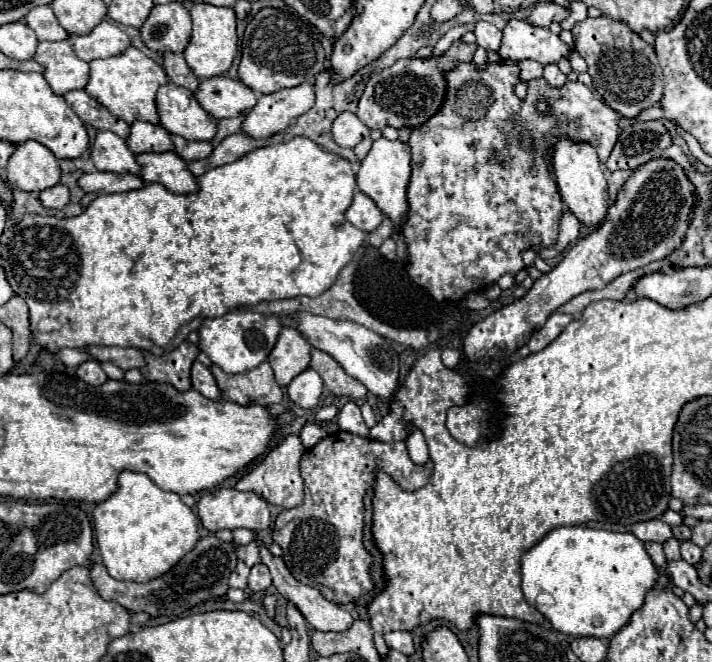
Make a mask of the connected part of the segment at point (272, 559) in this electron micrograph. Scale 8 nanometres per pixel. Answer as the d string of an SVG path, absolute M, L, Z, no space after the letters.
M256 537L256 543L258 543L258 547L260 547L262 563L264 563L264 565L270 569L270 573L272 573L272 581L274 581L276 591L278 591L280 595L284 595L288 601L292 601L292 603L302 611L302 615L306 617L306 621L308 621L314 629L318 629L318 631L346 631L346 629L352 625L354 619L352 619L352 615L350 615L348 611L344 611L344 609L338 607L336 603L326 601L326 599L320 595L318 589L308 587L308 585L302 585L300 581L296 581L280 557L272 555L272 553L268 551L268 547L266 547L258 537Z

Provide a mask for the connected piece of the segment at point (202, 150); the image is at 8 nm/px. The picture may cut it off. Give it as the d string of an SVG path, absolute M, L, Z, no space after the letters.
M180 135L172 137L174 141L174 151L184 159L184 161L196 161L196 159L208 159L208 155L212 155L214 147L208 141L186 141Z

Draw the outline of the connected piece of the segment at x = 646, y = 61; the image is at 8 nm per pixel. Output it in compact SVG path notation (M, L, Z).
M598 17L584 19L572 27L576 51L586 59L588 73L594 81L594 87L604 95L604 99L618 111L622 117L632 119L642 109L654 107L662 99L662 69L658 65L654 49L632 33L624 23Z

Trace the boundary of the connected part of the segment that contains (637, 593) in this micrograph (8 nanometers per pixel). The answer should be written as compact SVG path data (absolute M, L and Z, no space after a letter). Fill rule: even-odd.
M584 525L556 527L546 533L534 547L522 553L522 593L526 601L536 607L550 625L566 635L574 637L612 637L630 619L630 615L642 607L646 591L656 583L658 573L644 551L640 539L632 533L614 533L604 529L590 529Z

